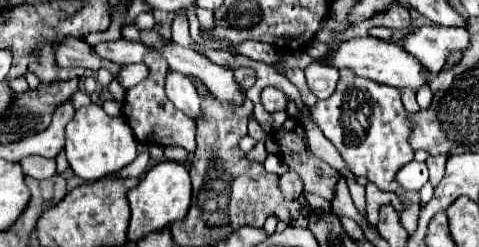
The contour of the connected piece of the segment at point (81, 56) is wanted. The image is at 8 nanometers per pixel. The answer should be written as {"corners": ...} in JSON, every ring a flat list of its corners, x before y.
{"corners":[[65,37,55,45,55,61,59,67,83,67,91,71,107,67,113,75,117,75,117,71,121,69,121,65,99,59,91,51,91,45,87,45,83,39,77,39,77,37]]}

